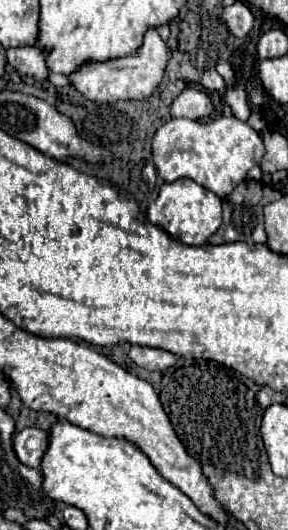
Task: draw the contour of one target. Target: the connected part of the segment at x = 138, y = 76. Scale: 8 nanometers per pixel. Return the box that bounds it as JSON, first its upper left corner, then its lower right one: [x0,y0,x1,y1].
[69,29,169,103]

